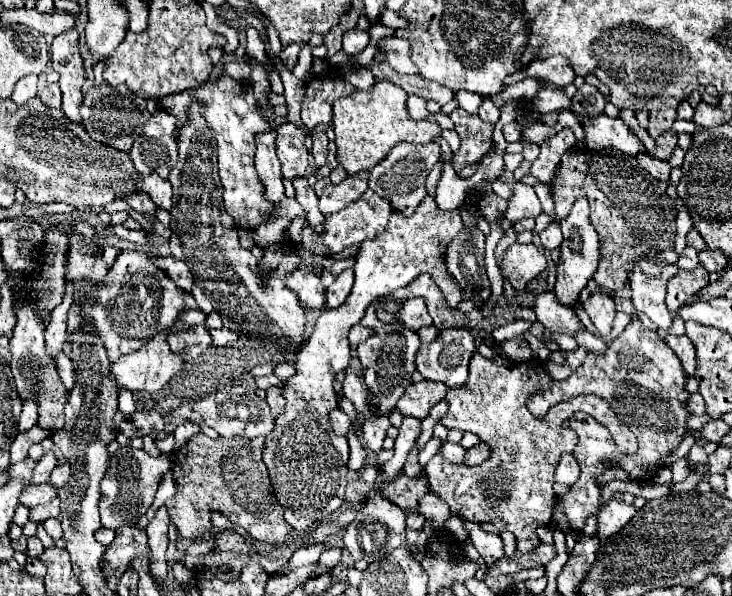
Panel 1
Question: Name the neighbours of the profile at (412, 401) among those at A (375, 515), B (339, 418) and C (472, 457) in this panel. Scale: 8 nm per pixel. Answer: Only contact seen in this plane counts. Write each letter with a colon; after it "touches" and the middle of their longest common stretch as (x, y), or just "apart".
A: apart
B: apart
C: apart

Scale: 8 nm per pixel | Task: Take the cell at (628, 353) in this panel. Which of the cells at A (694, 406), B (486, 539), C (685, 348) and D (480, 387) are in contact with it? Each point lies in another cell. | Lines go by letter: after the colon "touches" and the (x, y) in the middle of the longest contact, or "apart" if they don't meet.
A: touches (685, 405)
B: apart
C: touches (675, 355)
D: touches (532, 395)

